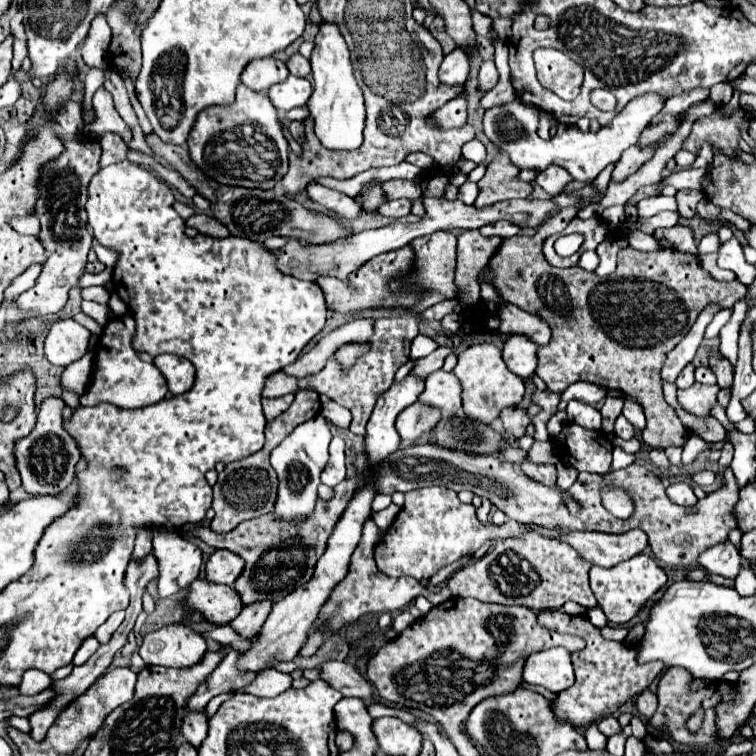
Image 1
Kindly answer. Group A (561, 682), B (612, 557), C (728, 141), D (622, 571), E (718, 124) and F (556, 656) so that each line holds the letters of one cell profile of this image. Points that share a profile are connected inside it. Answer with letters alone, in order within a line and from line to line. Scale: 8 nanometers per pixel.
A F
B
C E
D

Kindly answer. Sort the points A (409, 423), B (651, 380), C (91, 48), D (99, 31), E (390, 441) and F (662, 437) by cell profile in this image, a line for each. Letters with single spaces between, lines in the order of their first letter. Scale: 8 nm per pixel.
A
B F
C D
E

